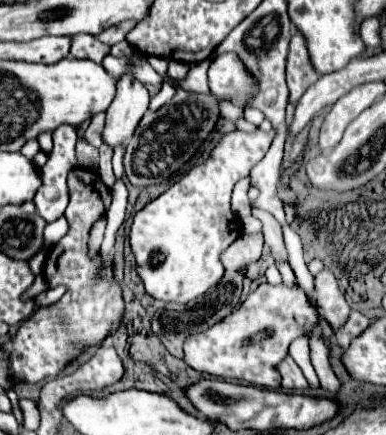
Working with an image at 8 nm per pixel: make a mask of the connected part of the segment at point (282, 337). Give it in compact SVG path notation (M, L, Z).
M260 284L230 316L184 340L184 362L202 374L226 380L234 378L250 386L278 390L282 378L276 366L288 356L290 342L300 336L312 336L312 330L318 324L318 310L310 304L306 292L298 284L292 288L286 284Z

